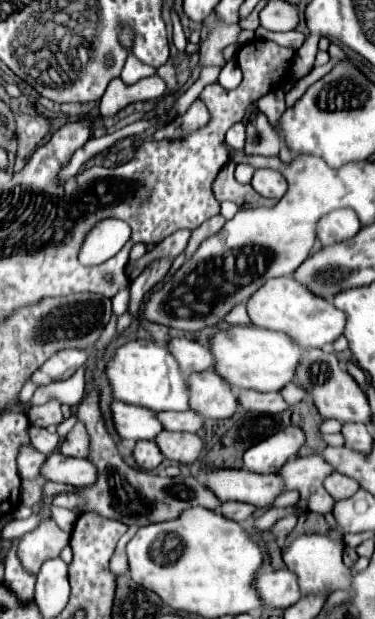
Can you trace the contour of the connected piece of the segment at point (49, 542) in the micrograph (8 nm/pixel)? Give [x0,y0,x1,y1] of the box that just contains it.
[19,520,71,574]

